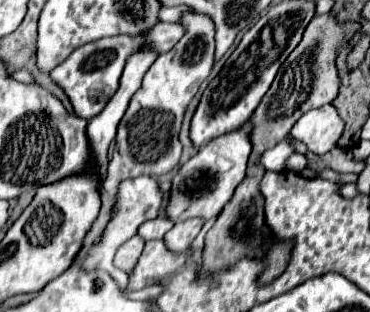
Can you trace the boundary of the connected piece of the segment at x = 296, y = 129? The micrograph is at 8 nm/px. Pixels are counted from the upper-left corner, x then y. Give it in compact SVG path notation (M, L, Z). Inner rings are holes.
M332 104L306 112L292 127L290 134L314 153L326 153L336 147L344 129L342 119ZM326 121L326 125L324 125Z

